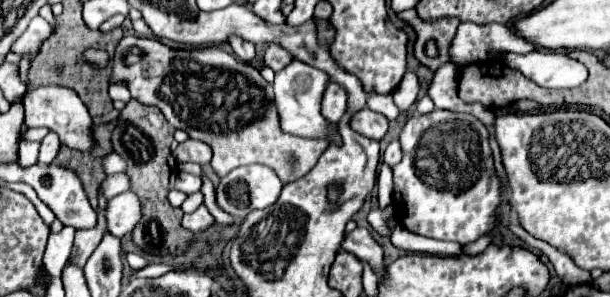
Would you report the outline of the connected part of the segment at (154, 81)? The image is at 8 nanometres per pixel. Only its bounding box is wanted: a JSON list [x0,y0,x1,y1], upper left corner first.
[112,35,328,183]

